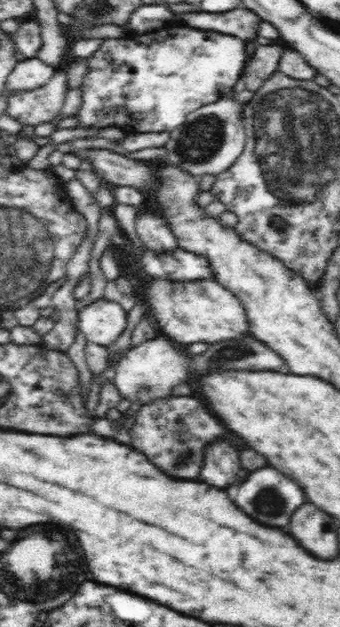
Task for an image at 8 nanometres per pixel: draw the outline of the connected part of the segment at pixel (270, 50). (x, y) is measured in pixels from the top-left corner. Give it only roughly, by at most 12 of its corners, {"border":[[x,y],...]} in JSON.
{"border":[[257,45],[242,89],[256,91],[279,68],[281,45]]}

